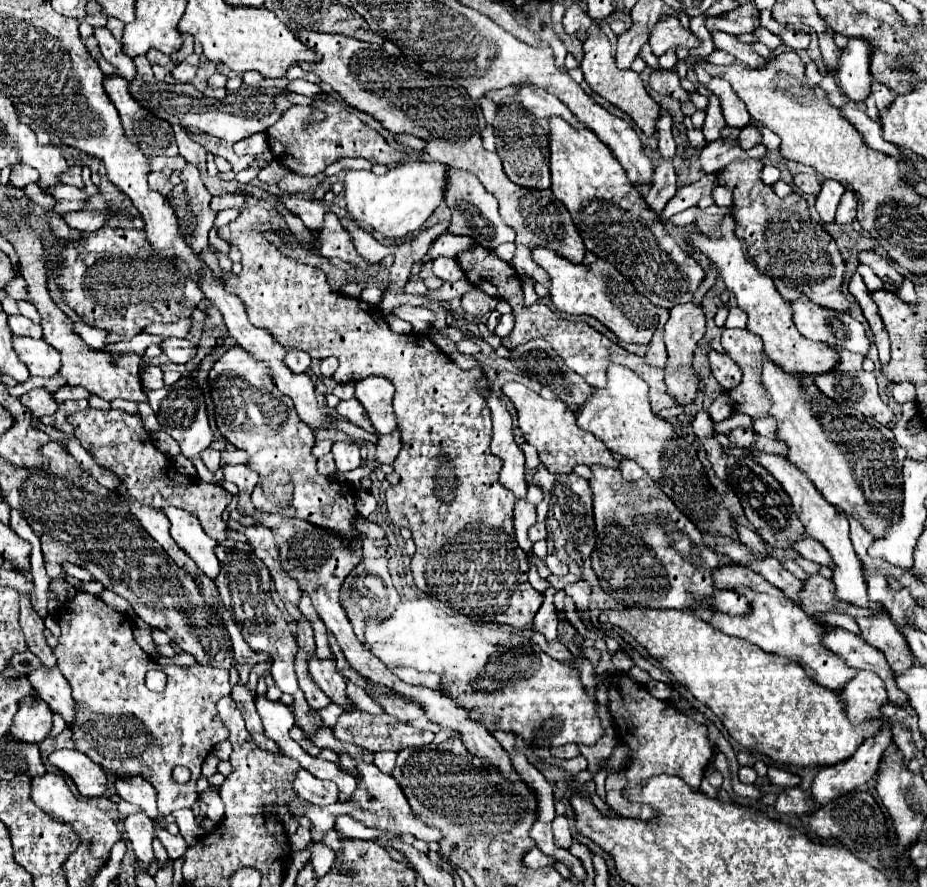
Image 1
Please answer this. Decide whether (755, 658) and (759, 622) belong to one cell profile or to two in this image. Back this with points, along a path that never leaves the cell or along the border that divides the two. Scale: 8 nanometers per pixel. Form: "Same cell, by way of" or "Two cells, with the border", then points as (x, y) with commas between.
Two cells, with the border (705, 621), (727, 635), (745, 639), (745, 641), (749, 641), (753, 645), (758, 645), (767, 653), (774, 653), (798, 663), (807, 675)

